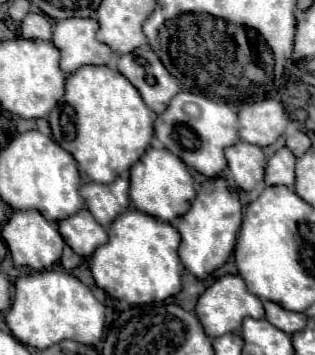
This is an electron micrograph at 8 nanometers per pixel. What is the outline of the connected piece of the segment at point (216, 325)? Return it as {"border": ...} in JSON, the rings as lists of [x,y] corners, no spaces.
{"border":[[[225,274],[219,280],[215,280],[215,284],[201,294],[201,298],[197,302],[197,308],[195,308],[195,314],[197,314],[199,322],[205,328],[205,334],[209,338],[219,338],[219,336],[229,334],[229,332],[239,332],[241,330],[241,322],[243,322],[245,316],[263,318],[265,310],[261,306],[261,300],[257,296],[253,296],[245,288],[245,282],[243,282],[241,276]]]}

